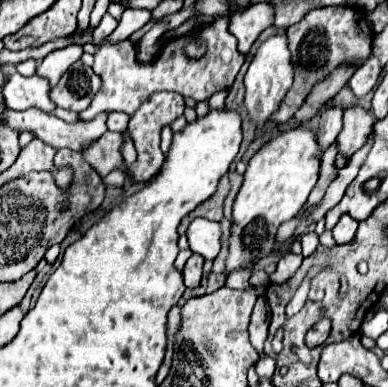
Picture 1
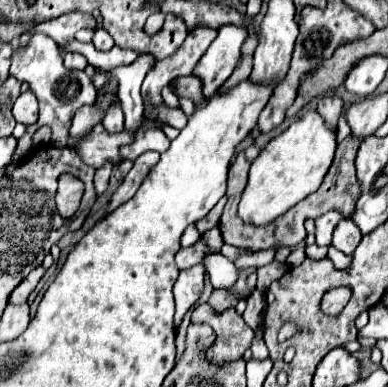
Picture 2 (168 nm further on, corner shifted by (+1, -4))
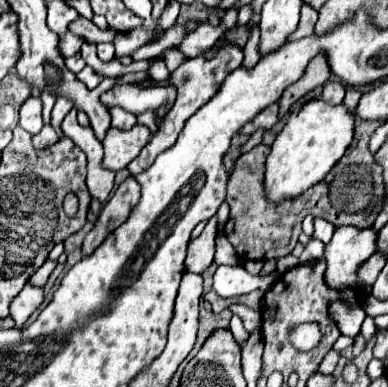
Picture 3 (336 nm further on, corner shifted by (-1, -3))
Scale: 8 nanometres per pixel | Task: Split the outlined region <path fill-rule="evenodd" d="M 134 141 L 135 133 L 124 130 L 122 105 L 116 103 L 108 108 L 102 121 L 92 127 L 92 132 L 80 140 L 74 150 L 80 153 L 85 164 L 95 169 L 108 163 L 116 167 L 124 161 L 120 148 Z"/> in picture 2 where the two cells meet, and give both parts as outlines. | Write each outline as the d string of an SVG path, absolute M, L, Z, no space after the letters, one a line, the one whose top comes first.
M116 103L108 108L104 113L104 117L100 122L107 132L119 133L124 131L124 114L122 112L122 105Z
M101 123L92 127L92 132L86 135L74 150L80 153L85 164L98 169L105 164L116 167L124 161L120 154L120 148L135 141L135 133L124 130L119 133L110 133L105 130Z

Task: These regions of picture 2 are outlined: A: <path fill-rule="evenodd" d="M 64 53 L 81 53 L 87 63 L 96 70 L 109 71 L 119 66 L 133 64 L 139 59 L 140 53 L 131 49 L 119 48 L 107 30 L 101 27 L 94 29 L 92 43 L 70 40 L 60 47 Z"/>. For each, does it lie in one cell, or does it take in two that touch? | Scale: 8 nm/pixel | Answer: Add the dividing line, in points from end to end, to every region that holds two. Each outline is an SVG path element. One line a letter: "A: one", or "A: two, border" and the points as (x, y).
A: two, border (91, 43), (101, 50), (107, 50), (115, 45)

